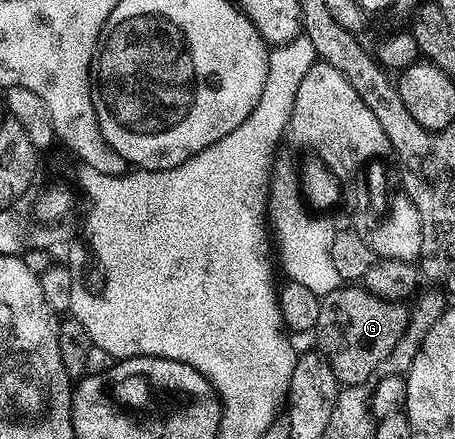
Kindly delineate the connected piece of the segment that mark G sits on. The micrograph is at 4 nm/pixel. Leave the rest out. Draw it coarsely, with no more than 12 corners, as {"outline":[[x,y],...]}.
{"outline":[[341,284],[314,337],[341,387],[373,381],[407,331],[404,302]]}

